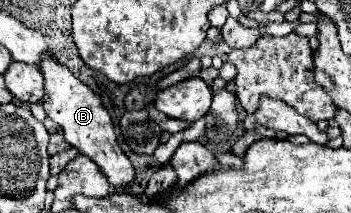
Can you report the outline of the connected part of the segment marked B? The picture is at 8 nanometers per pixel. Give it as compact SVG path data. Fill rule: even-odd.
M42 59L40 71L44 75L44 91L46 91L44 109L46 109L48 117L62 127L64 139L72 147L76 147L82 155L90 157L100 167L100 171L108 177L110 185L116 187L118 193L124 193L126 187L130 187L136 179L134 165L120 149L120 145L116 141L112 119L110 119L108 111L104 109L102 101L98 99L98 95L94 95L94 91L90 91L80 79L76 79L56 59Z

